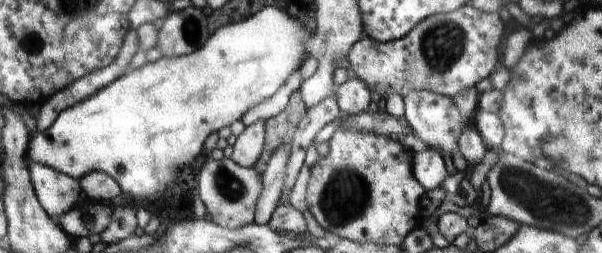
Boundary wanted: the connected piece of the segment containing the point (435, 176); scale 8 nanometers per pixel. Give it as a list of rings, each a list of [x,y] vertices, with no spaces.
[[[433,150],[417,152],[413,156],[413,168],[415,168],[417,182],[421,182],[421,186],[425,186],[425,192],[441,186],[445,176],[447,176],[441,154],[437,154]]]

